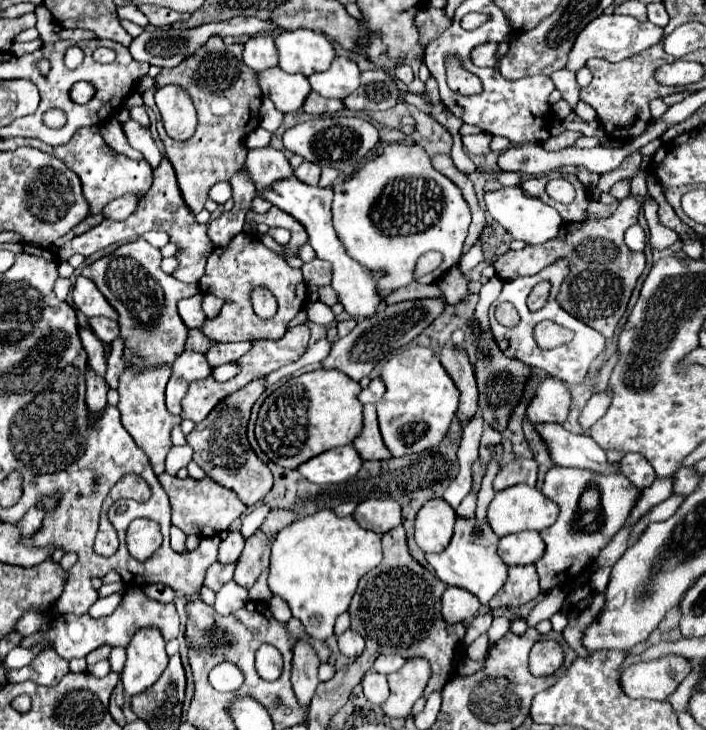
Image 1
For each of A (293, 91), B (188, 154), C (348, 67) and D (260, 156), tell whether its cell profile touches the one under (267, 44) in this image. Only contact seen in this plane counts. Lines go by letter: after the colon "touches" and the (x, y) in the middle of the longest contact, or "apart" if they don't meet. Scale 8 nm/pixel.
A: touches (266, 68)
B: touches (244, 62)
C: apart
D: apart

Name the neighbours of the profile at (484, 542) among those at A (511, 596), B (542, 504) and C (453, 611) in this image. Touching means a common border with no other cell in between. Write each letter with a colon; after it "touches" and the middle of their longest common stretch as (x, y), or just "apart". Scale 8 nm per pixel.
A: touches (500, 588)
B: touches (492, 530)
C: touches (468, 591)

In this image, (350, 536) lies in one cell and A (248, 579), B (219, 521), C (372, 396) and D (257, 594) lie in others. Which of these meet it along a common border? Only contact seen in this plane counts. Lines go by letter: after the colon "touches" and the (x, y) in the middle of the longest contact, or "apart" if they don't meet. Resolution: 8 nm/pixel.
A: touches (273, 541)
B: apart
C: apart
D: touches (267, 582)

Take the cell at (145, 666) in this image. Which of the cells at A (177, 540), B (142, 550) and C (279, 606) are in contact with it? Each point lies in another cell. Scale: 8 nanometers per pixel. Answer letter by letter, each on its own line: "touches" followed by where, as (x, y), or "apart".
A: apart
B: apart
C: apart

